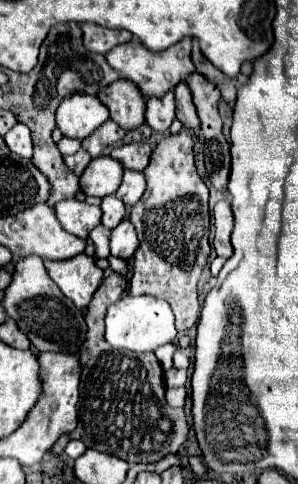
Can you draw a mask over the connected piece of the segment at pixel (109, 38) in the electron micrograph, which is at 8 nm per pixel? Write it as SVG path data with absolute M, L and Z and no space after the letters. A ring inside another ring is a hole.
M81 24L83 30L83 44L89 52L107 54L111 48L129 42L133 36L125 30L109 30L97 24Z

